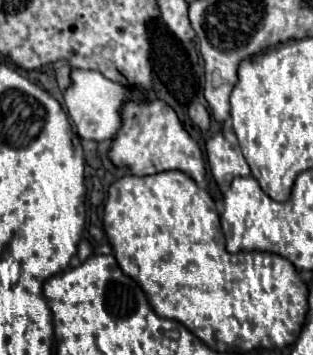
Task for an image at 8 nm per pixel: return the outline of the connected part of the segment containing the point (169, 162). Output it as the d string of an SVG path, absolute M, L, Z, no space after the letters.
M161 100L153 102L125 102L123 106L123 126L111 144L109 158L115 166L125 166L137 176L147 176L155 172L165 172L167 168L179 168L187 172L195 182L205 180L203 154L197 142L185 132L173 108Z

